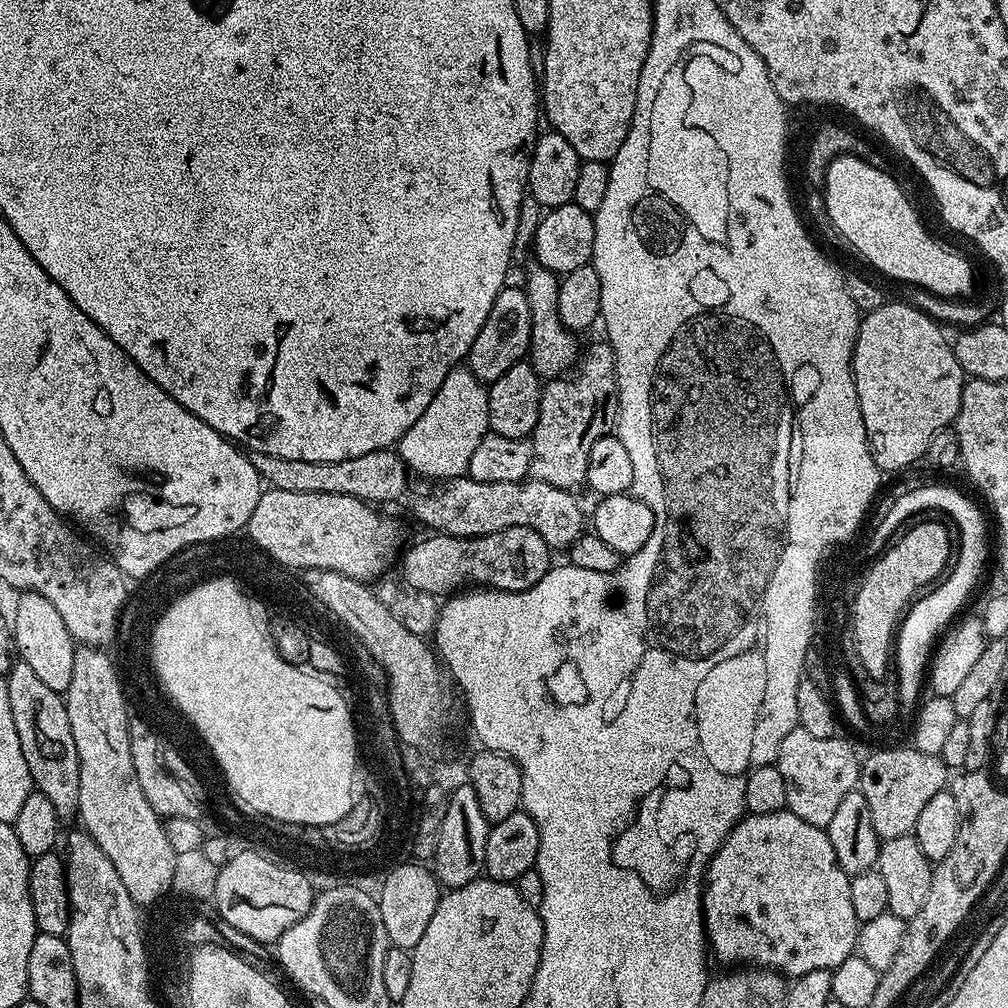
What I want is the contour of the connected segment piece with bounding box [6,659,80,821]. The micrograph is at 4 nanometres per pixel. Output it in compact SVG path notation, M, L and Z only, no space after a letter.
M17 659L6 677L10 694L10 714L18 729L18 742L22 742L22 754L26 754L26 766L30 766L30 778L35 791L50 798L57 817L61 821L77 819L78 782L80 763L78 746L74 746L74 734L70 734L70 718L64 705L65 697L50 690L36 677L34 669Z

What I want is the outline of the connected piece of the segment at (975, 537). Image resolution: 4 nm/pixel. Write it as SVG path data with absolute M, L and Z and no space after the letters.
M944 484L916 486L916 496L912 496L912 500L916 500L916 504L900 504L896 512L885 511L884 514L888 520L884 519L884 528L899 529L907 525L913 519L912 508L920 508L928 514L939 514L947 521L954 533L954 559L943 579L931 590L925 591L907 609L904 619L908 624L901 620L898 625L904 629L904 640L898 636L894 640L894 665L896 664L897 672L895 675L898 677L898 708L901 713L910 711L912 707L913 711L917 707L921 699L920 684L922 688L934 645L941 633L957 619L956 611L967 602L968 595L975 590L976 583L979 582L980 575L984 572L984 563L988 560L988 528L990 532L989 521L988 524L984 521L979 506L970 497L963 496L956 488L947 488Z

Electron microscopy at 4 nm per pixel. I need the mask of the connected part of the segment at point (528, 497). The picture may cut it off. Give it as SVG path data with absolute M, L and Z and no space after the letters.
M467 475L449 477L430 490L420 488L409 492L406 500L413 516L426 524L431 531L452 537L472 539L510 526L533 529L556 551L571 547L583 533L586 518L569 489L550 486L525 478L514 482L474 482Z

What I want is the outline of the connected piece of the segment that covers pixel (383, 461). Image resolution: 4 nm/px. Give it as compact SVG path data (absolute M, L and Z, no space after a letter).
M393 449L370 451L340 462L306 462L304 459L278 458L277 455L247 451L248 461L269 486L295 493L332 493L356 497L365 503L396 502L408 492L409 469Z

